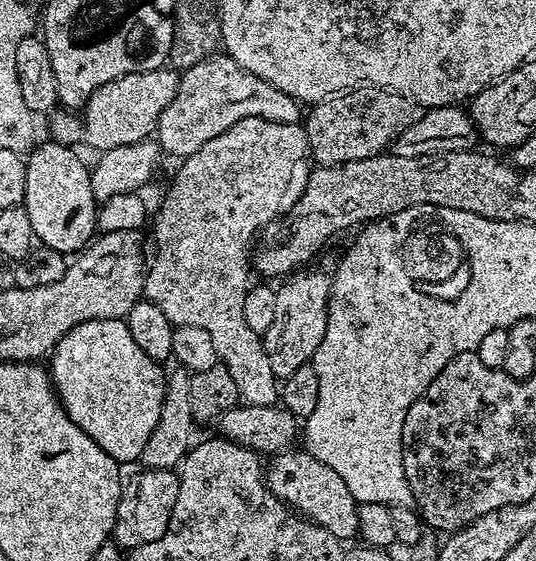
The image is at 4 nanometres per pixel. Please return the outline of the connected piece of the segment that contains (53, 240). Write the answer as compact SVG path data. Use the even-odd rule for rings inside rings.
M37 143L27 153L26 194L22 207L30 214L30 226L43 247L76 254L88 247L98 228L98 201L92 193L92 174L89 165L80 161L75 147L47 143Z

